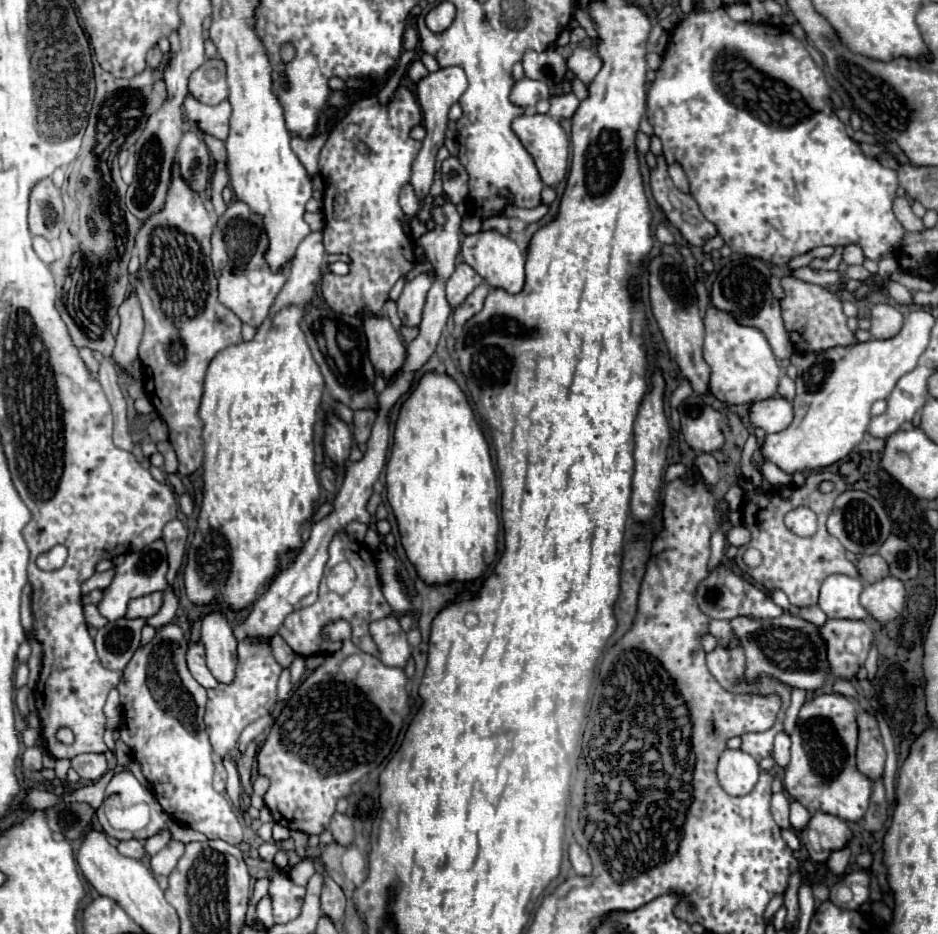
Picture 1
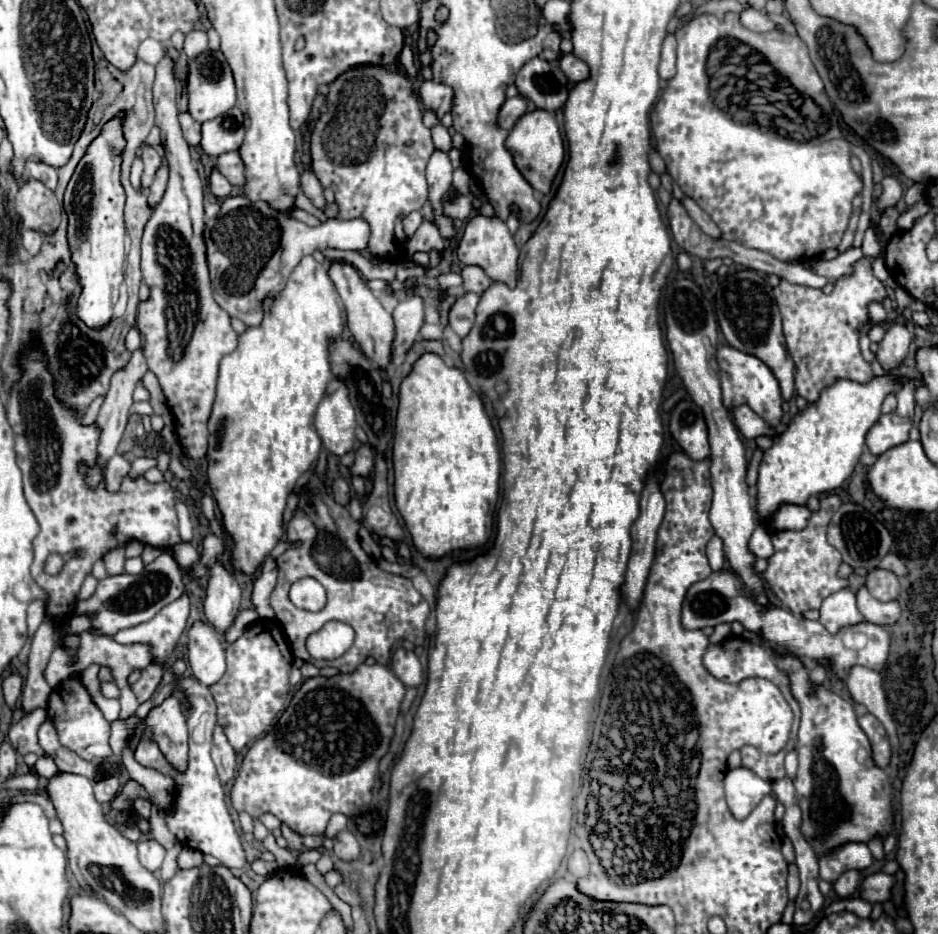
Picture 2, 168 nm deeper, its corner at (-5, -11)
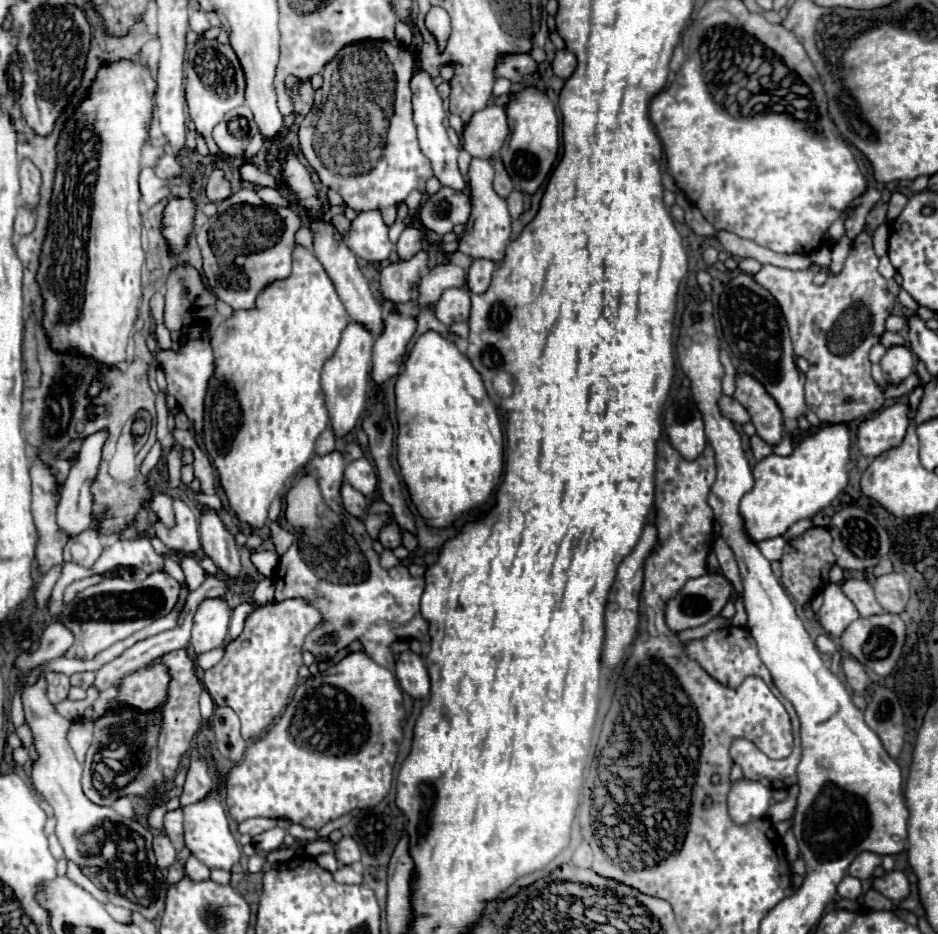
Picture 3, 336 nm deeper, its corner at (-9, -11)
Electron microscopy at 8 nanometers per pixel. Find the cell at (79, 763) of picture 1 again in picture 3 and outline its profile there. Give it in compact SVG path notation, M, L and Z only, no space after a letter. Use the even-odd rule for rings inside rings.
M127 796L117 798L117 800L111 804L111 808L113 808L117 814L125 816L125 818L131 818L131 816L133 816L133 806L131 806L131 800L129 800Z

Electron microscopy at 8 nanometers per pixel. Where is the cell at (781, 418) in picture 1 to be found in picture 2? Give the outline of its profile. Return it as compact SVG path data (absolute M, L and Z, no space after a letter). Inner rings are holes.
M737 406L733 408L733 420L735 420L735 426L739 428L739 432L745 436L745 438L757 438L757 436L773 436L775 430L769 428L765 424L765 420L761 420L749 406Z

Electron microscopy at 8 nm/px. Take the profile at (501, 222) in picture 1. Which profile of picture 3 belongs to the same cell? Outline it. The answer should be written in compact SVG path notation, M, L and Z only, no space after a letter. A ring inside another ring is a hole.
M511 192L507 198L507 206L509 206L509 214L513 220L517 220L523 214L523 194L521 192Z

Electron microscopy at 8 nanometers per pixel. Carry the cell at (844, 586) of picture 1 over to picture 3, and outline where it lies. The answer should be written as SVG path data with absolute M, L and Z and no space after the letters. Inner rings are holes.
M829 584L823 590L823 606L819 610L819 622L831 638L839 638L847 626L859 618L855 604L841 592L839 584Z

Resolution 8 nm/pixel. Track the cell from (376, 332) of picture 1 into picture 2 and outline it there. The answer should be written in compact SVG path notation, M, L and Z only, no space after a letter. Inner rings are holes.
M333 260L329 266L329 278L335 284L339 298L345 306L347 312L347 326L353 334L353 338L359 342L361 350L365 352L367 358L373 362L379 362L379 368L385 368L391 362L391 352L393 352L393 336L395 336L395 326L391 314L381 306L379 298L367 288L367 282L359 274L359 270L347 262L337 262Z

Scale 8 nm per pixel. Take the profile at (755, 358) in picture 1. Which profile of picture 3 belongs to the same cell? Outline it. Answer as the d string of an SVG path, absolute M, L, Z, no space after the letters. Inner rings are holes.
M737 372L735 378L735 394L733 398L741 402L751 414L751 422L757 428L757 434L767 444L777 444L783 436L783 416L777 408L777 402L759 380L753 380L747 372Z

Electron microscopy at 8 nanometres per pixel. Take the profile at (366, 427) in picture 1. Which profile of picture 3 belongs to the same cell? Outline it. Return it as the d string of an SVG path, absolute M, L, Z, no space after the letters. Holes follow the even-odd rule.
M367 458L349 462L345 468L345 478L355 490L363 492L365 496L373 496L377 492L377 472Z

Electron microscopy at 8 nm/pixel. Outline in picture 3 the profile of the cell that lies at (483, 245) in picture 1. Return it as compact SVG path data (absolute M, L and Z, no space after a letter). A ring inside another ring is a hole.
M473 158L469 166L469 188L473 198L473 210L469 222L465 224L465 232L459 238L459 252L471 258L489 258L493 262L499 262L505 258L507 244L511 242L511 216L507 210L507 202L495 194L491 182L493 182L493 166L489 164L489 160Z

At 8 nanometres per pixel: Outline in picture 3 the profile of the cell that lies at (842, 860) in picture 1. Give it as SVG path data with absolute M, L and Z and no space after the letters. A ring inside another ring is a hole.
M843 876L843 880L837 886L837 894L841 898L849 898L849 900L857 900L863 894L863 884L861 880L857 880L855 876Z

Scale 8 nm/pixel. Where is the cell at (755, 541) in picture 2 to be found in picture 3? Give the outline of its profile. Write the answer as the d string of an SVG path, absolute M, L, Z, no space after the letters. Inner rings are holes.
M783 536L769 538L769 540L759 542L759 550L761 550L761 554L763 554L767 560L771 560L771 562L781 558L781 554L783 554L783 546L785 546L785 538L783 538Z

